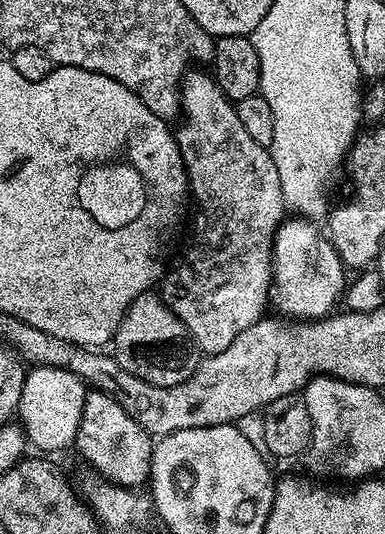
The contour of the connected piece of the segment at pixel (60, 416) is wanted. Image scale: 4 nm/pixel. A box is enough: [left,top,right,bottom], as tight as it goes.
[18,365,86,455]

